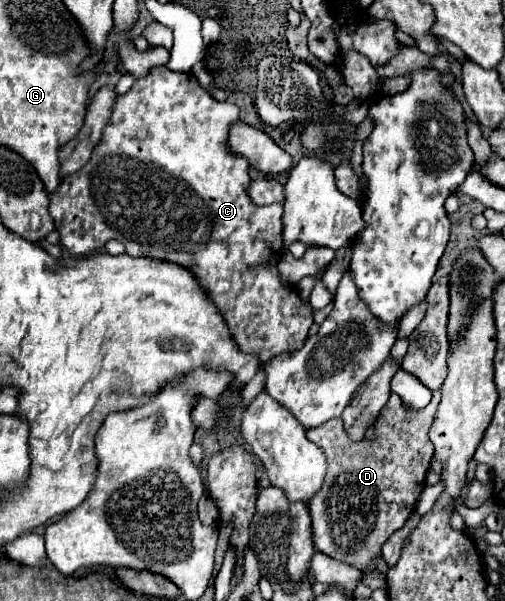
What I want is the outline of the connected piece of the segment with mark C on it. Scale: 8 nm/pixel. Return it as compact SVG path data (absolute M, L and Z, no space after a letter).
M152 68L148 76L136 80L132 84L132 88L124 94L118 96L110 114L108 124L104 126L102 138L96 144L92 158L88 160L88 164L84 168L80 168L76 174L66 176L66 180L62 180L62 184L56 188L56 192L50 194L50 216L56 224L56 230L60 232L60 244L66 246L72 254L88 254L94 250L104 248L104 244L108 240L120 240L126 246L126 254L128 256L142 256L142 258L156 258L156 260L166 260L166 262L174 262L180 264L182 268L190 270L198 284L208 292L210 300L216 304L218 312L224 316L238 348L246 354L256 354L260 364L266 364L268 360L272 360L272 356L284 354L284 352L294 352L300 350L308 338L308 328L312 326L312 308L306 306L298 292L294 288L290 288L288 284L284 284L284 280L278 274L278 260L282 258L282 204L272 204L272 206L256 206L252 204L252 200L248 198L248 184L250 184L250 176L248 176L248 162L242 156L234 156L226 150L226 140L228 140L228 130L230 126L240 120L240 110L236 104L230 102L218 102L216 98L212 98L196 80L194 74L184 74L184 72L172 72L170 68Z

